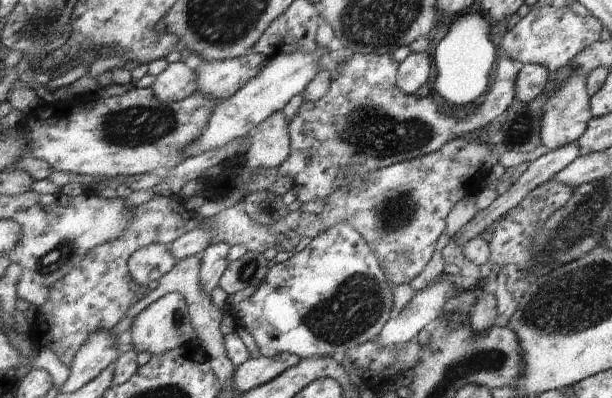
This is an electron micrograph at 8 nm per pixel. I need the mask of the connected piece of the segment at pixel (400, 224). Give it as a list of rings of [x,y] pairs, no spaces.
[[[497,120],[490,125],[484,140],[477,136],[455,138],[428,156],[375,170],[373,183],[361,193],[361,197],[338,189],[325,199],[319,214],[294,210],[275,225],[262,226],[235,205],[221,210],[209,217],[210,226],[215,228],[212,244],[225,242],[230,246],[243,245],[249,252],[265,253],[271,247],[279,249],[280,241],[285,236],[300,235],[314,240],[339,222],[347,221],[374,250],[391,286],[411,283],[433,259],[437,239],[447,227],[447,217],[453,205],[467,195],[480,193],[485,188],[486,177],[493,165],[497,165],[501,155],[509,150],[502,127],[501,121]]]

